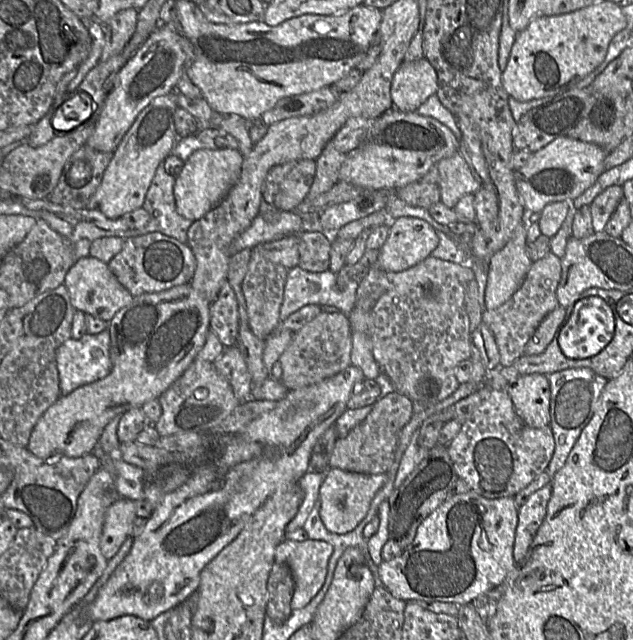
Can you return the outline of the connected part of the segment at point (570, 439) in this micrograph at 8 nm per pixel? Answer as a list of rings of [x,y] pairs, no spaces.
[[[588,367],[571,368],[546,375],[550,383],[550,422],[555,449],[545,472],[552,478],[565,464],[581,432],[592,419],[607,380]]]

